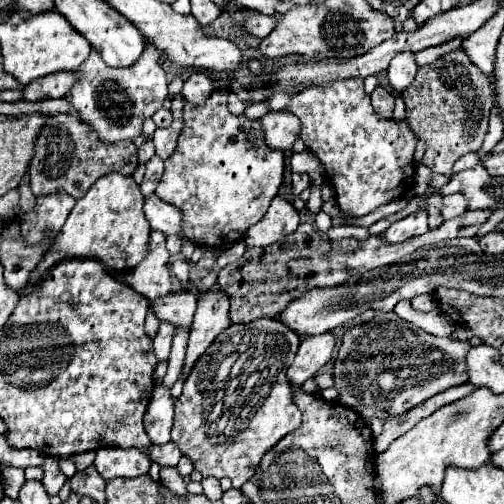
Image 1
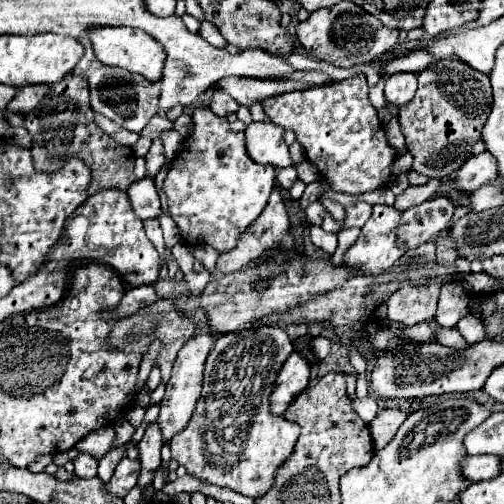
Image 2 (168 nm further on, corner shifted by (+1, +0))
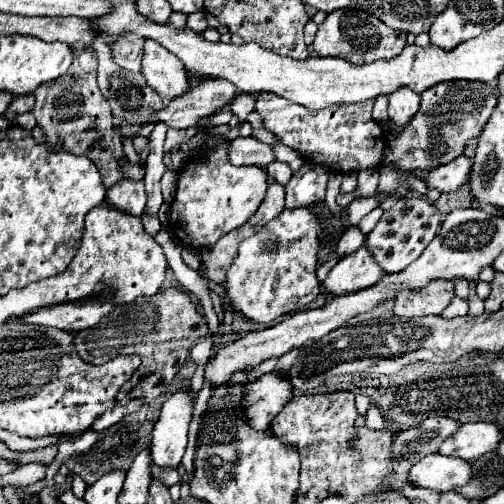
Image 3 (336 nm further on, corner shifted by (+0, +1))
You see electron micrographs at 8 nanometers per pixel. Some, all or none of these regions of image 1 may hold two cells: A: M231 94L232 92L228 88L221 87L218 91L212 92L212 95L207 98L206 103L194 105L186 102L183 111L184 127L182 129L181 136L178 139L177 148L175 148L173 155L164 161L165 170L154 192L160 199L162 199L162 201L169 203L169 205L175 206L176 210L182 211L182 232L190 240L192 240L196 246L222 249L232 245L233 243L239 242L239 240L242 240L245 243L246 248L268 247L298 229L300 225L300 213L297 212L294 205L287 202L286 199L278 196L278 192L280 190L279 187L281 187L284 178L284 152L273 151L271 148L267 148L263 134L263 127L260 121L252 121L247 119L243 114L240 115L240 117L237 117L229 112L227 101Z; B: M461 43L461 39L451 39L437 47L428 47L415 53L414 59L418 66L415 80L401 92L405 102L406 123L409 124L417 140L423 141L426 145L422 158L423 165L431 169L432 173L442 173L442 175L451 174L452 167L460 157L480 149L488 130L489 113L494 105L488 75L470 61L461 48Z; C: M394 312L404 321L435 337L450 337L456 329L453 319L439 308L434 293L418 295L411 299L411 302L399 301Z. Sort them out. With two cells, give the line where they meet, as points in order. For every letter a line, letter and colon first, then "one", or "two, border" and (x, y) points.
A: two, border (277, 196), (269, 203), (263, 216), (246, 231), (243, 239)
B: two, border (460, 48), (453, 49), (418, 67)
C: two, border (410, 302), (419, 311), (429, 311), (438, 308)

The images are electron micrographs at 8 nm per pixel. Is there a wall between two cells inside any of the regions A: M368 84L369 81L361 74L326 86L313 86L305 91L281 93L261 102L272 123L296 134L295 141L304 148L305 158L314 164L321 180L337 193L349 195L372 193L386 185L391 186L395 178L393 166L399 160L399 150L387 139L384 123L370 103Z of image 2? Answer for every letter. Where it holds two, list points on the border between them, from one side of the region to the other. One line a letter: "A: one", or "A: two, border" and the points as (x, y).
A: one

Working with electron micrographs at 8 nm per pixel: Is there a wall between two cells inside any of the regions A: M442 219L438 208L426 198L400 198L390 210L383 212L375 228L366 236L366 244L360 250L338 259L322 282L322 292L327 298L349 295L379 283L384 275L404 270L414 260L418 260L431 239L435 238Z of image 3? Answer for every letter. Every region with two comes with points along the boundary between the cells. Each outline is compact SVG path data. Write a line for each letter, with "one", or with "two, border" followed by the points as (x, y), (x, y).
A: two, border (365, 244), (367, 251), (383, 275)

